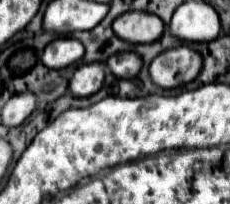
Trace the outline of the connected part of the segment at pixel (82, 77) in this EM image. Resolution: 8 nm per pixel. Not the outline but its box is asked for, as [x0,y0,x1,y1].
[69,61,105,97]

